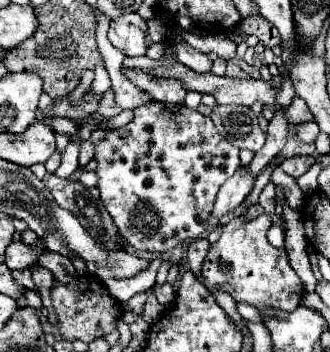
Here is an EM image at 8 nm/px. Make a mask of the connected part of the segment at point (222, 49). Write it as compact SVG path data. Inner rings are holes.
M182 31L182 37L185 42L202 53L216 53L220 58L226 61L231 60L236 55L237 45L220 35L208 35L204 38L199 37L190 31Z

